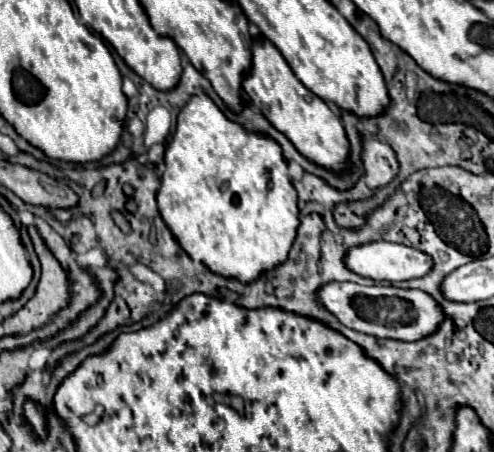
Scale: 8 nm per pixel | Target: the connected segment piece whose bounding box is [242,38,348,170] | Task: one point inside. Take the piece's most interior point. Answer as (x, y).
(302, 117)

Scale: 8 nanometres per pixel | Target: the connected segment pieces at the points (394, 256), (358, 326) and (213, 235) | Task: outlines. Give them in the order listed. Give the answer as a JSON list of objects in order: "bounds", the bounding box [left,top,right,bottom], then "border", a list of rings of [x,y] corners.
[{"bounds":[344,240,432,282],"border":[[[378,240],[378,242],[366,242],[366,244],[358,244],[358,246],[348,248],[344,254],[344,266],[350,272],[370,278],[370,280],[376,280],[376,282],[380,282],[380,280],[400,282],[400,280],[412,280],[412,278],[424,276],[432,268],[432,260],[416,248]]]},{"bounds":[316,282,442,342],"border":[[[328,282],[316,290],[320,304],[344,326],[376,336],[414,342],[432,334],[442,320],[436,302],[420,290],[402,290],[396,286],[360,286],[354,282]]]},{"bounds":[158,94,298,282],"border":[[[198,94],[198,96],[192,96],[188,100],[188,104],[178,114],[176,132],[172,136],[170,146],[166,148],[164,164],[166,164],[166,170],[162,174],[162,184],[160,184],[160,190],[158,190],[158,210],[164,218],[164,222],[168,224],[170,232],[174,234],[174,238],[180,242],[180,246],[194,260],[202,262],[214,274],[220,274],[220,276],[226,276],[226,278],[236,278],[240,282],[252,282],[254,278],[258,278],[258,274],[262,274],[266,270],[272,270],[272,268],[276,268],[278,264],[282,264],[286,260],[288,250],[292,246],[292,240],[296,236],[296,228],[298,228],[298,206],[296,206],[296,190],[294,190],[294,186],[290,182],[290,176],[288,176],[288,162],[284,160],[282,148],[274,138],[270,138],[268,134],[262,134],[262,132],[250,132],[242,124],[228,120],[222,114],[222,110],[212,102],[210,96]]]}]

